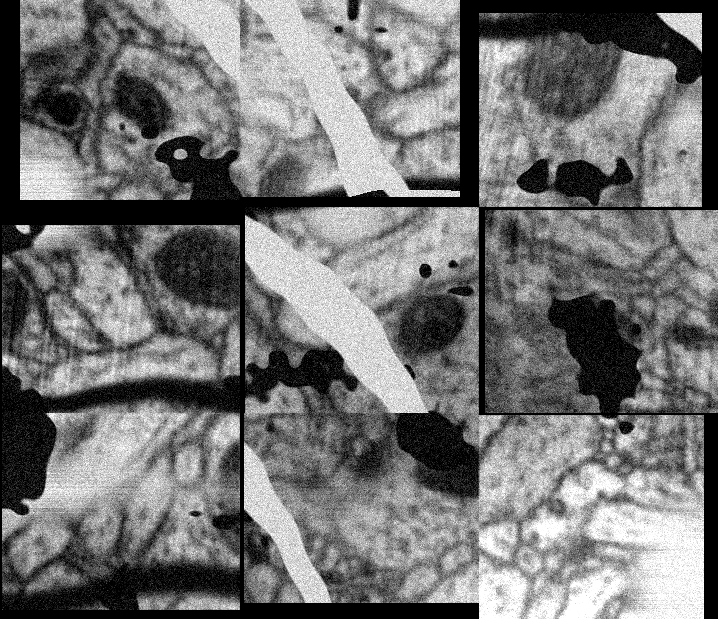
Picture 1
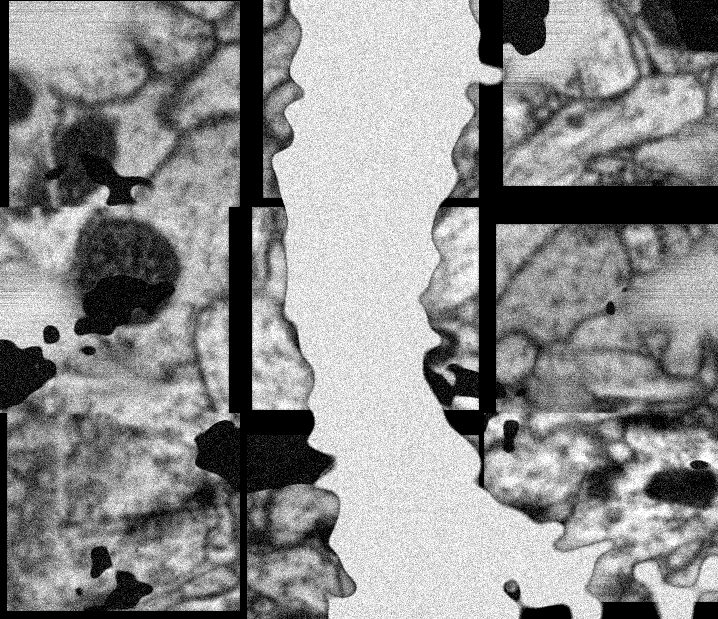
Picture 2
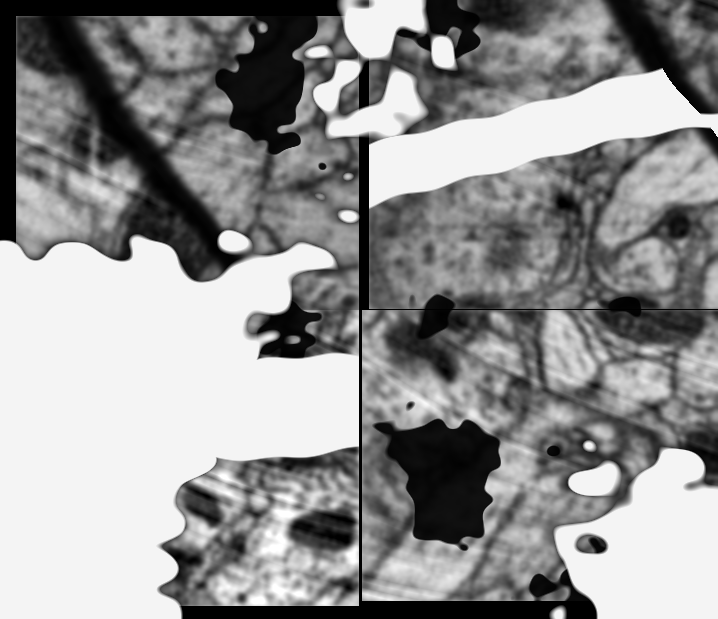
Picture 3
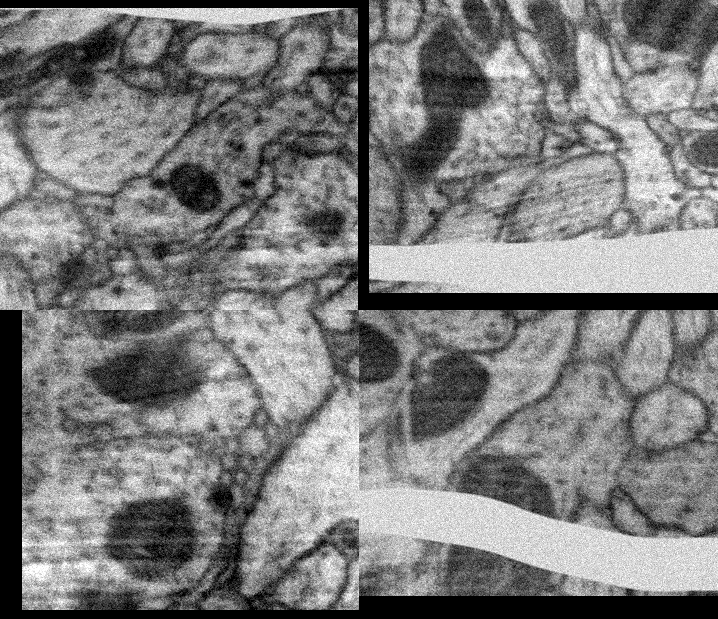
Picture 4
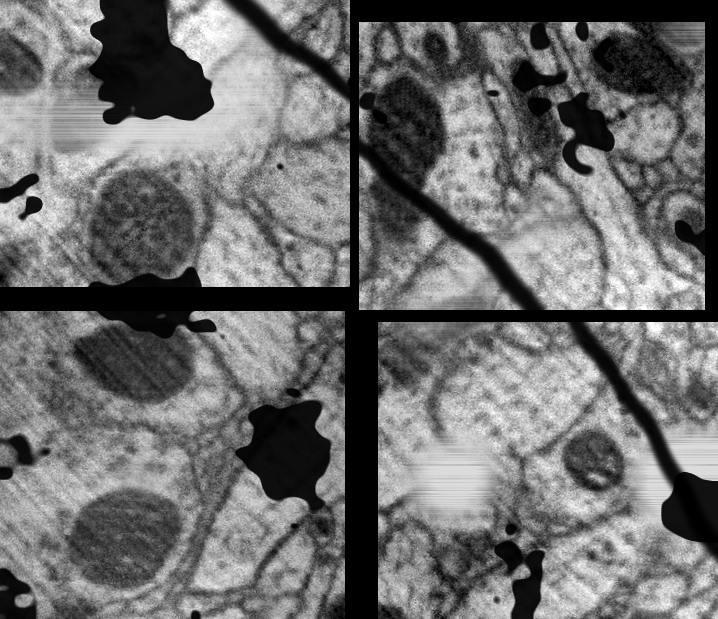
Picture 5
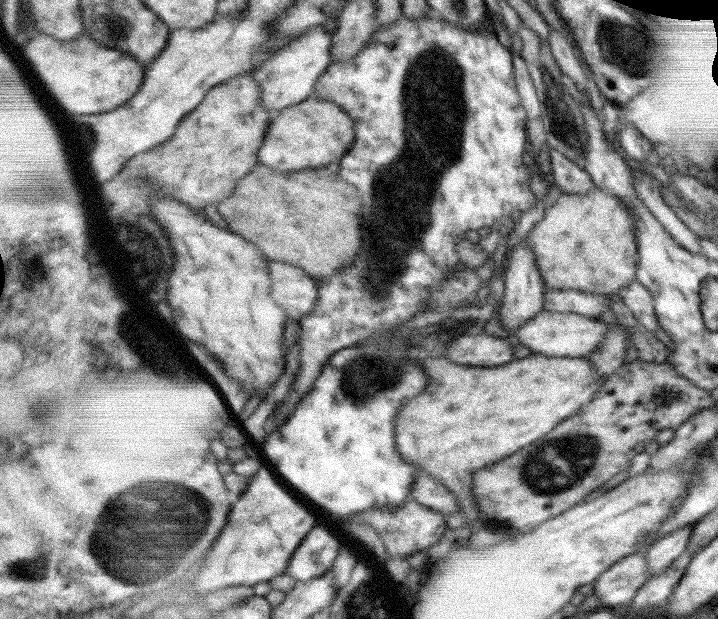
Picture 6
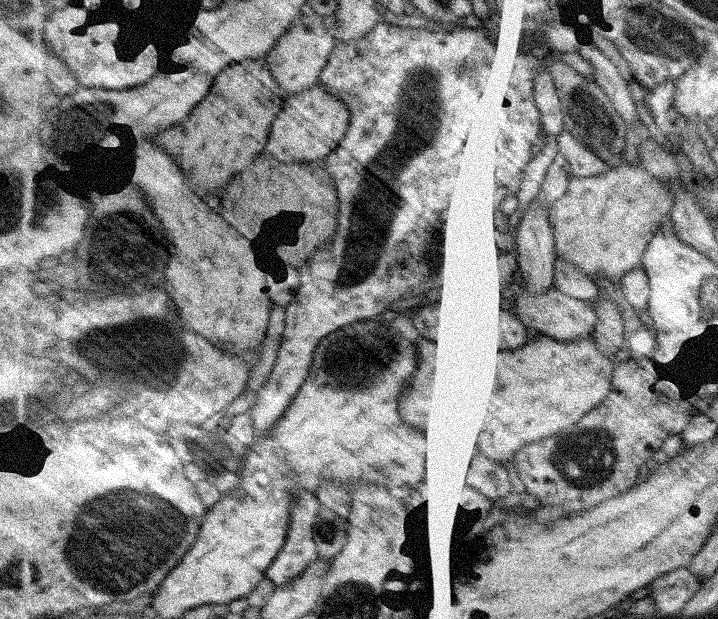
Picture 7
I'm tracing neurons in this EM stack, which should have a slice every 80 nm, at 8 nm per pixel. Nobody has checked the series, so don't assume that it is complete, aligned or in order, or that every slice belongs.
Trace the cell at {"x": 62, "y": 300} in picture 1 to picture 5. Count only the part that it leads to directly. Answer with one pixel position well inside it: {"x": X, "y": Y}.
{"x": 406, "y": 162}

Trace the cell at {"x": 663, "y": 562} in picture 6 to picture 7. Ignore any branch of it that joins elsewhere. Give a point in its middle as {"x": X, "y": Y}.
{"x": 710, "y": 560}

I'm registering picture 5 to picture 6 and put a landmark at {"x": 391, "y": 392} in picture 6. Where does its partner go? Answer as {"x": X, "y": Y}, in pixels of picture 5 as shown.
{"x": 441, "y": 376}

